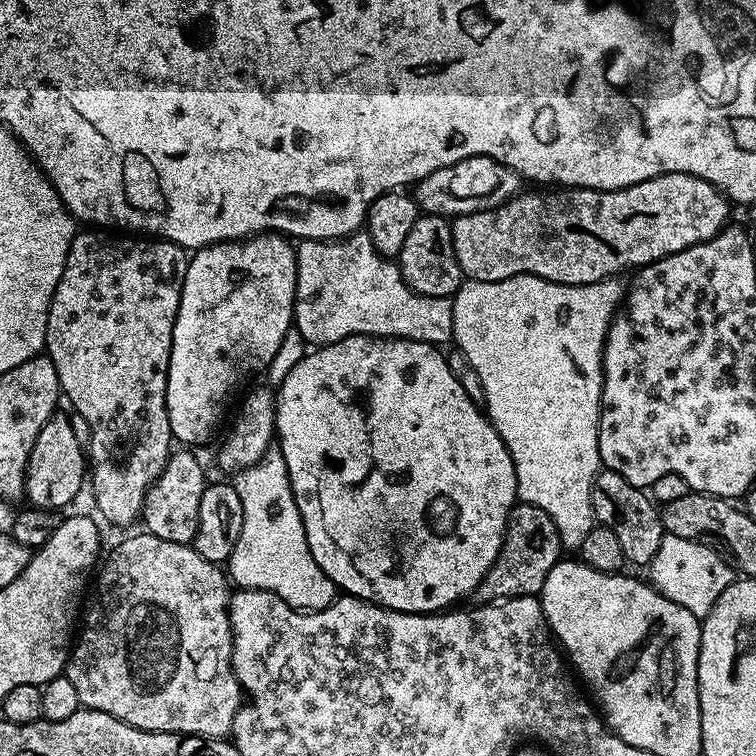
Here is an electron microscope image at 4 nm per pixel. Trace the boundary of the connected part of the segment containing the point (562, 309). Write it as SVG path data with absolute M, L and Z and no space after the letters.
M511 276L498 282L482 282L481 280L465 279L451 297L454 306L454 330L452 340L455 347L466 356L470 365L474 366L478 378L482 378L484 398L483 407L486 415L498 430L506 450L510 450L510 458L514 462L516 471L516 495L523 503L538 506L538 510L546 510L558 526L558 538L565 549L578 550L583 540L590 534L590 530L597 527L596 515L592 513L592 487L596 476L602 471L600 451L598 450L598 430L600 429L600 395L604 385L604 343L612 318L621 307L626 295L625 285L616 278L599 280L593 284L559 284L543 280L537 276Z

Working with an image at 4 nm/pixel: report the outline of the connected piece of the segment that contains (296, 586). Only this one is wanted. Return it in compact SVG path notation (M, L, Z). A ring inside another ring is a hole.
M279 447L269 448L268 453L254 466L242 470L234 480L238 498L242 498L242 534L238 534L238 546L226 565L227 575L237 589L257 588L274 593L297 610L319 610L331 604L338 595L336 583L314 562L306 542L306 530L298 514L296 494L288 480L284 456Z

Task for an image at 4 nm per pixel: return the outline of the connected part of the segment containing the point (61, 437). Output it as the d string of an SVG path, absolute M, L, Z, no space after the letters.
M53 414L46 422L46 426L42 426L42 430L38 430L38 438L34 442L34 450L30 450L30 458L28 459L28 470L24 478L23 495L28 496L27 503L34 508L46 508L49 510L61 510L80 492L80 487L86 484L86 452L78 442L73 427L67 415Z

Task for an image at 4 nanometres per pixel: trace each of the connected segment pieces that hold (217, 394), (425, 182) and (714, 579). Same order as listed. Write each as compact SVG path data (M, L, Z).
M262 232L259 236L249 236L242 240L223 240L221 244L211 244L205 248L195 249L191 253L186 278L182 286L182 298L176 315L176 325L172 335L172 349L170 350L170 366L166 378L166 414L170 422L172 439L180 446L196 446L192 444L204 444L216 432L216 427L224 420L228 412L228 403L236 392L236 387L247 376L255 372L263 373L268 364L278 353L282 340L286 338L288 331L294 328L294 298L296 297L296 249L289 237L278 232Z
M471 156L462 158L462 162L442 166L434 170L434 174L426 174L426 178L422 178L414 186L414 195L421 213L455 218L502 206L507 200L517 196L521 188L522 177L513 168L508 168L489 156Z
M667 534L662 538L662 546L658 546L658 554L654 554L650 571L652 587L666 598L670 598L670 602L678 602L678 606L690 610L690 614L697 618L710 614L722 590L726 590L734 579L733 569L719 552L698 542Z

